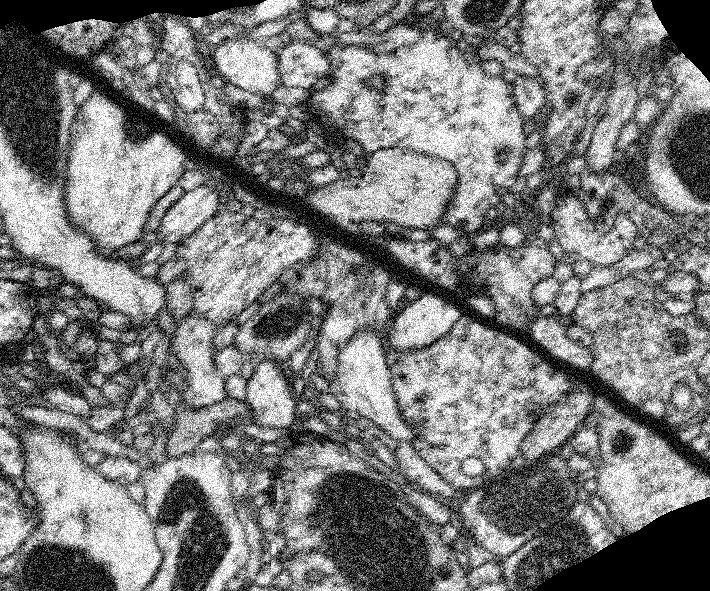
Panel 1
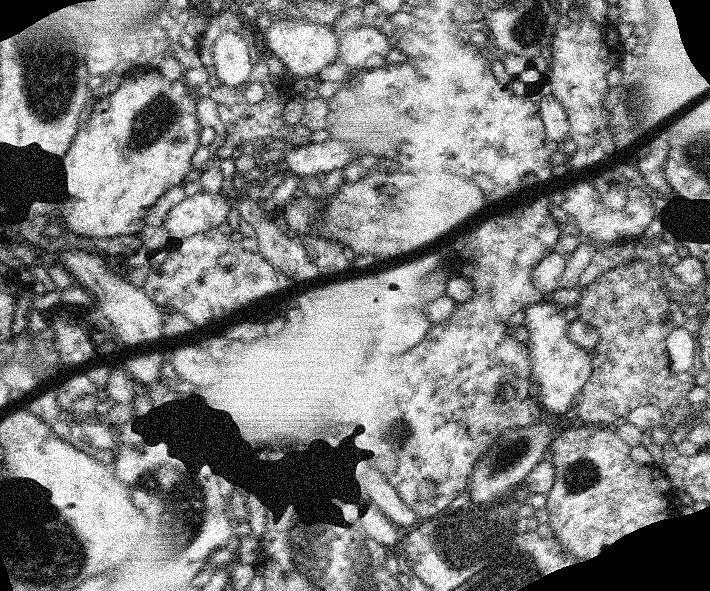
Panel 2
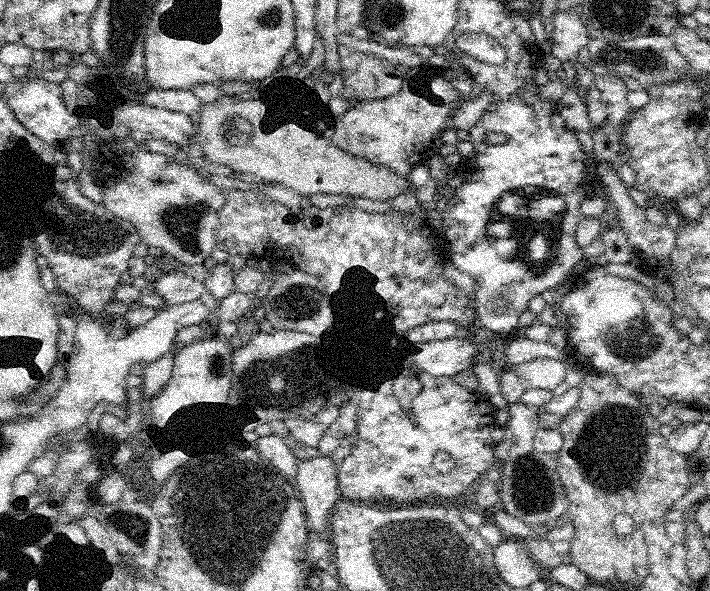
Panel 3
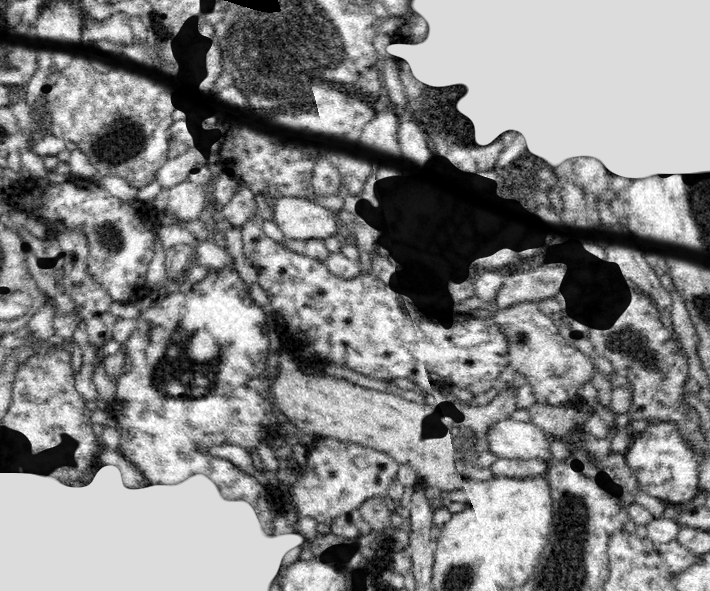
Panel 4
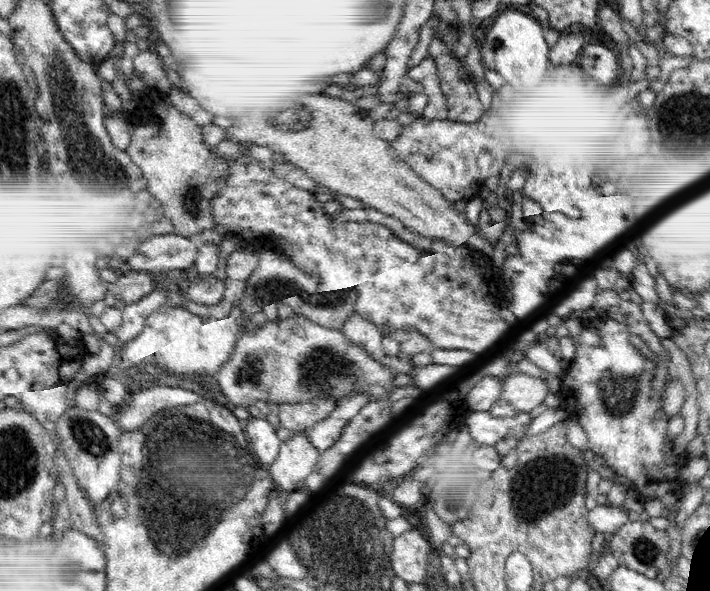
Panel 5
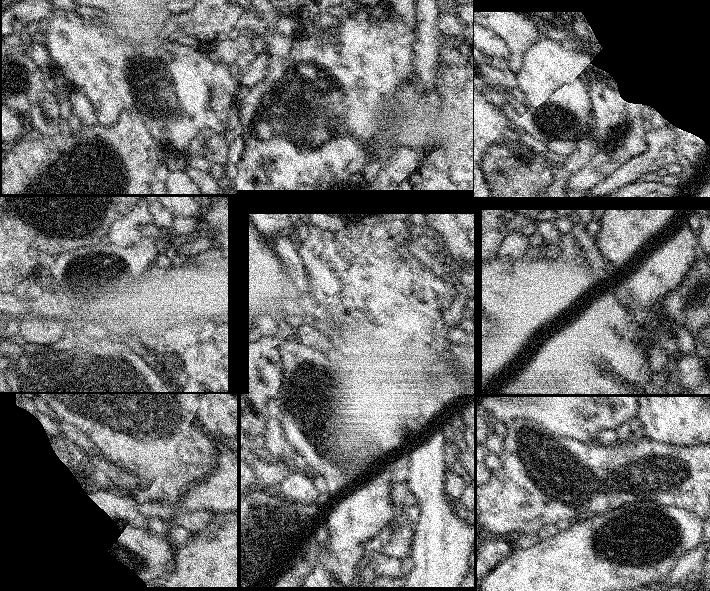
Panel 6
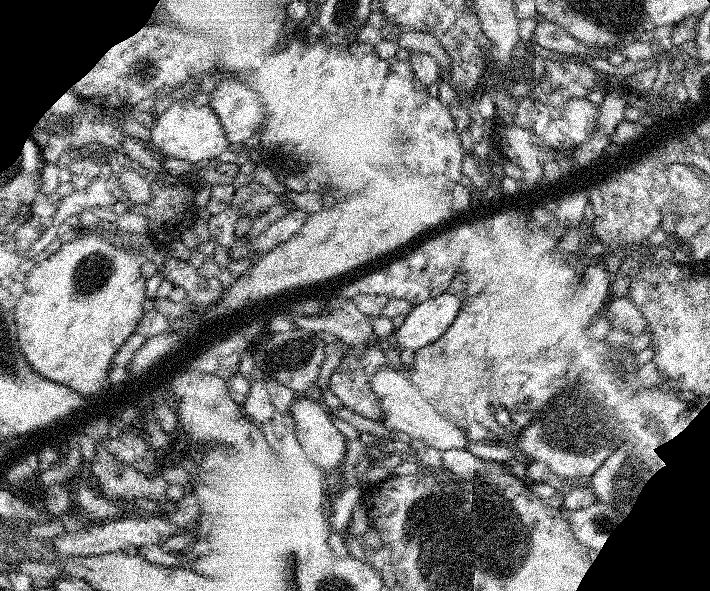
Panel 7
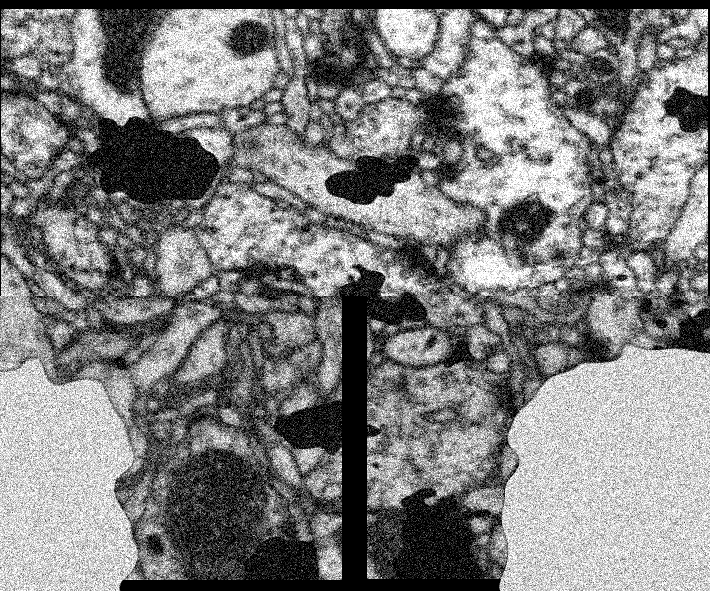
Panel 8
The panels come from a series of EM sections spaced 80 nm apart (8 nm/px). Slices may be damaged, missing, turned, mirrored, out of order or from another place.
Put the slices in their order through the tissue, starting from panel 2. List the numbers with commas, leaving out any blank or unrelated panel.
2, 1, 7, 8, 4, 5, 3, 6

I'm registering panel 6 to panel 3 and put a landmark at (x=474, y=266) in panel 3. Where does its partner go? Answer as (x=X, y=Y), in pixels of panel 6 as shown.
(x=309, y=177)

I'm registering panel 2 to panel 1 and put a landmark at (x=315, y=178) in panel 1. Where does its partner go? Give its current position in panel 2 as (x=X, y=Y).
(x=341, y=170)

